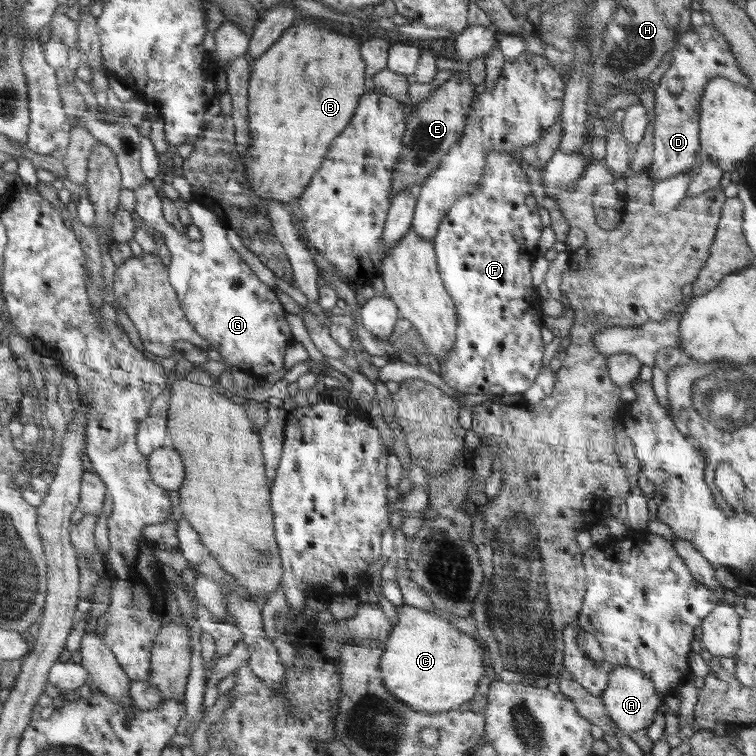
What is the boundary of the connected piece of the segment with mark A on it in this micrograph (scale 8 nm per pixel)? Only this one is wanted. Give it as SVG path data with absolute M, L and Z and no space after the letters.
M616 666L612 672L608 673L608 686L600 698L606 707L608 716L618 728L624 732L631 732L647 729L652 724L656 710L660 706L660 698L656 694L651 679L640 669L636 670L631 666Z

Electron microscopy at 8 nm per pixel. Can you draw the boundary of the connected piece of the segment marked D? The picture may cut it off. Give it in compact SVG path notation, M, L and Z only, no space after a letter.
M706 23L700 27L691 26L686 32L677 36L675 47L671 50L672 60L668 70L654 92L654 155L649 170L654 180L666 180L676 174L686 174L694 170L694 166L702 164L705 156L701 152L699 141L698 116L700 116L700 98L710 80L722 78L732 83L750 88L751 78L741 68L736 55L732 53L726 37L714 27Z

